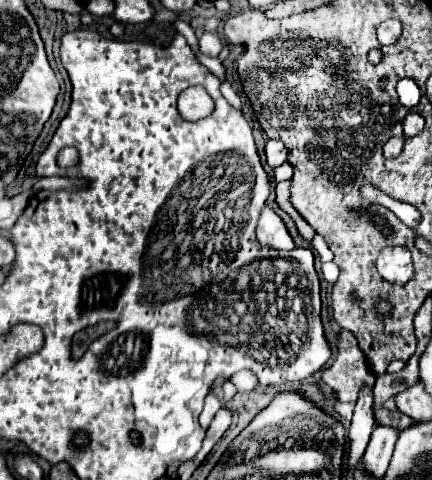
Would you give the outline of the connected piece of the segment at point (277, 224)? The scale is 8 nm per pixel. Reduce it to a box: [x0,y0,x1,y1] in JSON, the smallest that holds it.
[257,206,295,250]

